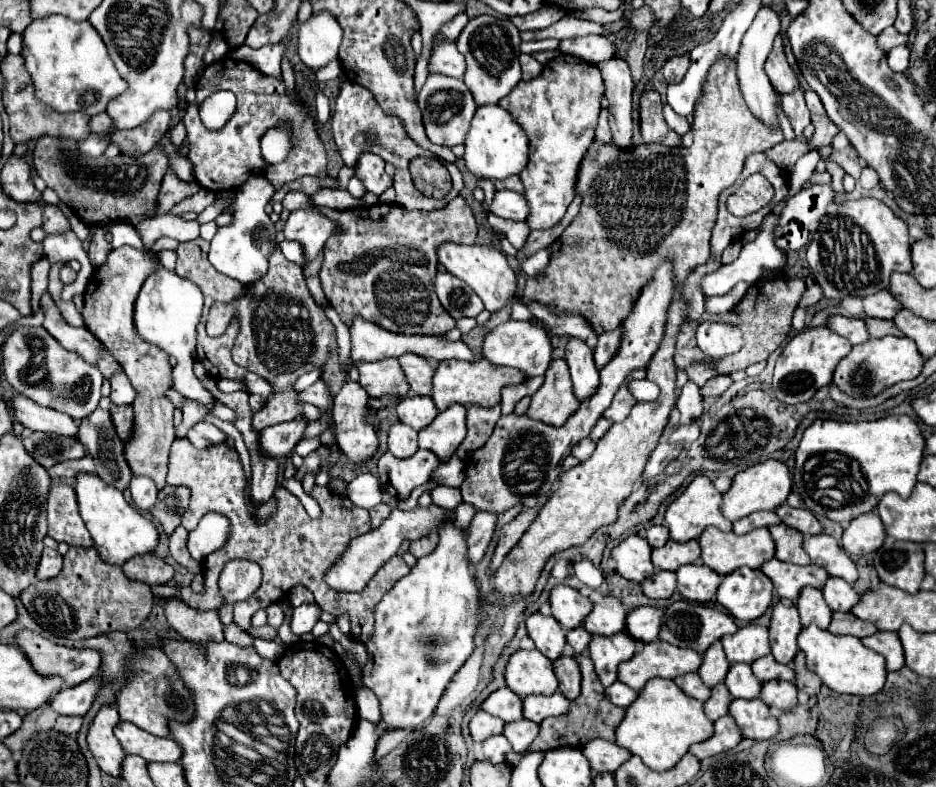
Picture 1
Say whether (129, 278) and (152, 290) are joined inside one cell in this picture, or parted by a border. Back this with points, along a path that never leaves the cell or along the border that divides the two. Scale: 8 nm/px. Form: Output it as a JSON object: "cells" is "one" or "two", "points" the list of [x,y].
{"cells":"two","points":[[159,265],[147,277],[139,291],[134,306],[133,323],[137,335],[142,340],[155,344],[170,356]]}

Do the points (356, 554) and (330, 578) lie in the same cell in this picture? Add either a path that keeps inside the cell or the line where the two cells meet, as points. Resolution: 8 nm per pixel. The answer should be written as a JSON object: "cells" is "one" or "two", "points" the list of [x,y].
{"cells":"one","points":[[347,573]]}

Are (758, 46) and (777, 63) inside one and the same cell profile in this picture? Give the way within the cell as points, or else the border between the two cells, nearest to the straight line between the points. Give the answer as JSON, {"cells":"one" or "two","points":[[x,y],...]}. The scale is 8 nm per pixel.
{"cells":"two","points":[[779,35],[775,39],[773,50],[764,66],[765,73],[779,97]]}

